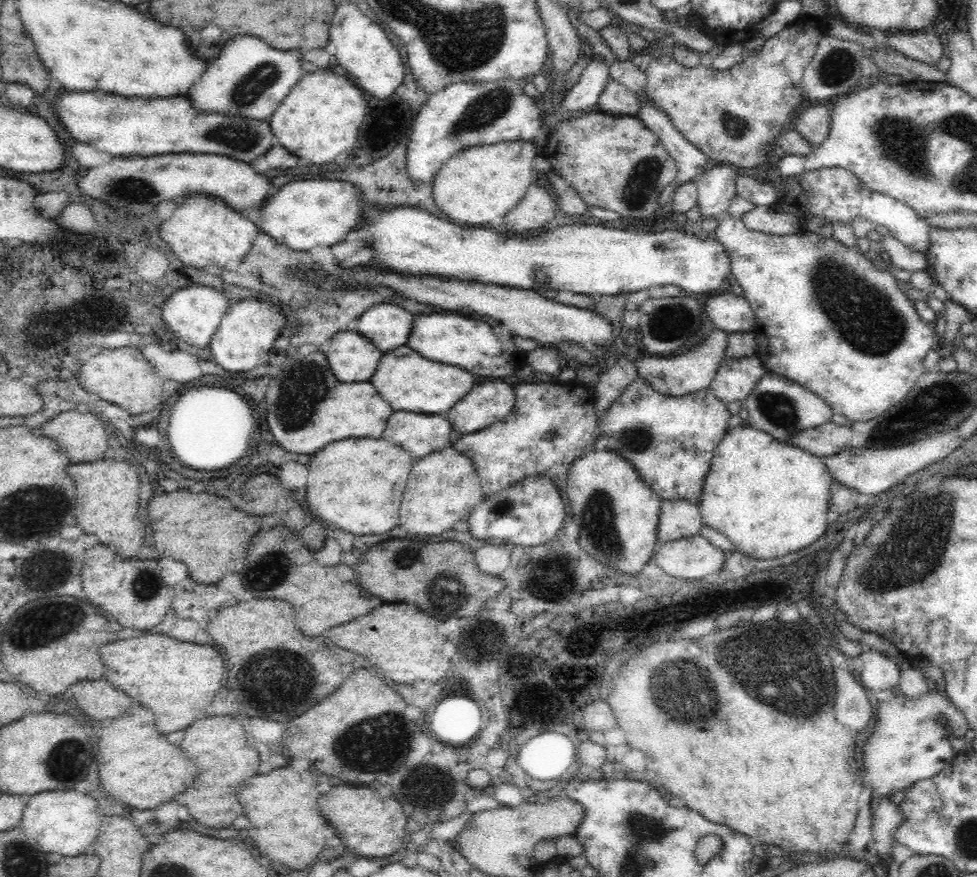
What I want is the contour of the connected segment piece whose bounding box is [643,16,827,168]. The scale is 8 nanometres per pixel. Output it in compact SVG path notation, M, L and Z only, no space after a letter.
M801 16L792 25L784 28L784 30L782 30L779 34L766 39L766 43L762 46L762 48L760 48L760 50L754 51L742 62L720 71L715 70L714 65L698 65L693 66L692 68L682 66L681 64L678 64L678 62L676 62L667 51L658 57L654 57L649 63L649 67L645 71L647 81L646 86L643 88L643 92L645 92L645 96L652 101L652 105L658 109L662 109L662 112L666 113L666 115L670 117L671 123L676 127L676 130L681 132L682 136L694 144L698 150L701 150L711 161L711 163L727 162L728 166L734 164L734 166L740 166L740 168L756 168L756 166L760 166L760 164L764 164L764 162L766 162L768 146L770 146L770 144L774 144L774 140L777 139L777 136L782 133L787 126L789 126L788 115L790 112L797 109L799 103L803 102L803 72L806 65L810 62L811 56L814 56L815 50L818 48L818 40L822 40L822 36L827 34L827 28L824 25L824 19L823 21L820 21L811 17Z

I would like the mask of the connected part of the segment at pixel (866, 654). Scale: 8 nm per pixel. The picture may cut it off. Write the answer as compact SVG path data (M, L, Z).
M868 648L859 656L864 664L860 673L861 683L869 689L888 690L899 684L901 673L898 663L876 649Z

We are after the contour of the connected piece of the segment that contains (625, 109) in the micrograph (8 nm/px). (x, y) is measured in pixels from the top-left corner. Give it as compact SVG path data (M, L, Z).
M608 76L608 82L598 100L599 110L610 115L636 116L642 106L643 100L636 93Z

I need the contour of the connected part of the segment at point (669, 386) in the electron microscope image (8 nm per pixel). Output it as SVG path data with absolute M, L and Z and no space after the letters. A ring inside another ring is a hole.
M714 328L702 342L692 346L686 354L680 354L672 358L640 355L633 359L633 363L639 376L644 377L654 389L658 389L666 395L687 398L688 394L711 386L718 367L725 359L726 344L728 344L728 333Z

